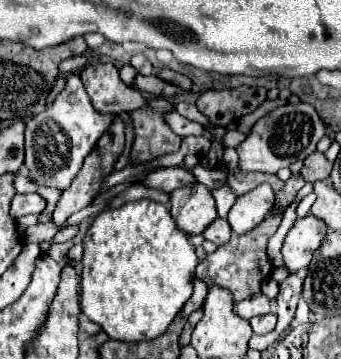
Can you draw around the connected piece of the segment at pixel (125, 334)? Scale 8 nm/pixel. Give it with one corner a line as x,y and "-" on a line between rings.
137,200
137,202
127,202
125,206
117,208
117,210
105,210
101,212
95,222
89,228
89,238
85,236
83,240
85,244
85,254
83,254
83,272
81,272
81,312
95,324
99,324
103,328
103,332
111,338
111,340
119,340
119,342
143,342
143,340
153,340
155,336
159,336
161,332
167,330
167,326
171,324
171,320
179,314
179,310
183,308
183,304
191,298
193,294
193,278
195,278
195,266
197,266
197,254
195,248
191,246
189,238
185,232
181,232
175,224
175,220
171,218
169,210
155,202
155,200

